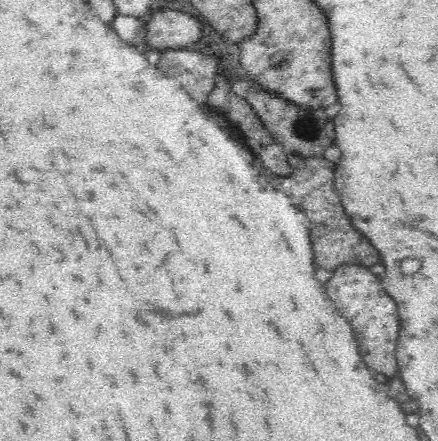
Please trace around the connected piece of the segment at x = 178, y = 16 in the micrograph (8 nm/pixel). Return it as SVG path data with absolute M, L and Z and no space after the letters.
M168 8L155 11L148 22L146 42L154 50L178 50L178 48L190 47L186 44L201 38L200 22L190 14L168 10Z

